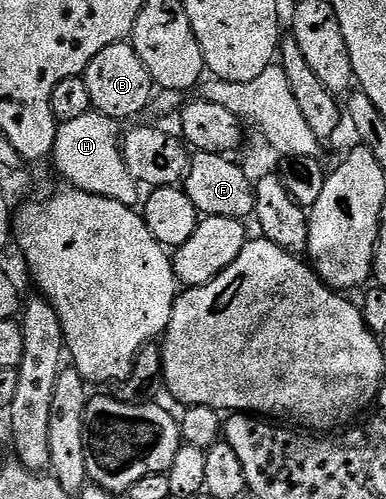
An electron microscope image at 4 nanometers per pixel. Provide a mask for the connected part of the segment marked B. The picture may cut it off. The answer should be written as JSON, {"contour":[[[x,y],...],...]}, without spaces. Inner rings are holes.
{"contour":[[[128,41],[116,42],[103,48],[103,52],[99,52],[99,56],[95,56],[91,64],[87,64],[83,77],[87,92],[91,95],[93,109],[103,116],[118,120],[133,118],[151,106],[155,98],[153,78],[147,72],[143,60],[139,60],[139,52],[135,52],[135,48]]]}

